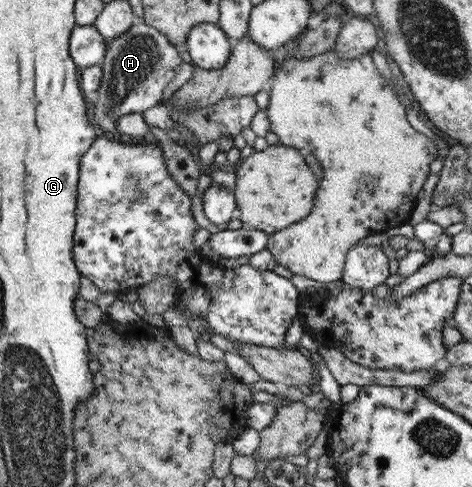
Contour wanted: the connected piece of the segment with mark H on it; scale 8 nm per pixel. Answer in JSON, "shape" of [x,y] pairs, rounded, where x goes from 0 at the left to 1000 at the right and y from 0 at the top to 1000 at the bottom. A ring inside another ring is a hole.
{"shape":[[[299,43],[284,45],[269,64],[227,86],[212,136],[212,175],[186,207],[197,214],[197,248],[222,277],[239,287],[261,287],[242,244],[278,230],[307,228],[339,211],[343,185],[388,127],[373,99],[358,88],[354,76],[324,64],[322,55]]]}

